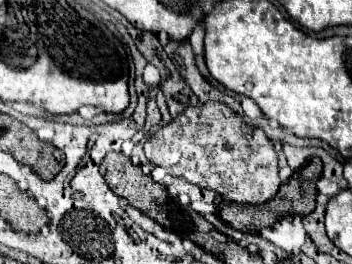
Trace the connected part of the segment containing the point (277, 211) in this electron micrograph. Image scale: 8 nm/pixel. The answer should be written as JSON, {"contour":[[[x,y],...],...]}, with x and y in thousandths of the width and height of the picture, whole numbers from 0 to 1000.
{"contour":[[[881,598],[875,621],[864,621],[864,636],[835,644],[835,659],[824,667],[824,682],[813,697],[795,705],[790,735],[761,758],[756,773],[733,773],[733,780],[688,780],[688,773],[665,773],[665,765],[631,765],[625,773],[625,818],[631,833],[642,833],[659,864],[682,871],[682,879],[710,879],[727,886],[756,856],[773,856],[784,833],[824,818],[824,811],[847,811],[847,818],[869,818],[892,795],[898,780],[898,682],[915,659],[915,614],[909,598]]]}

